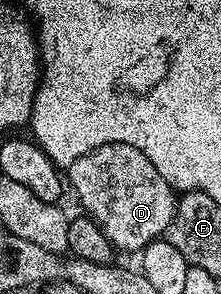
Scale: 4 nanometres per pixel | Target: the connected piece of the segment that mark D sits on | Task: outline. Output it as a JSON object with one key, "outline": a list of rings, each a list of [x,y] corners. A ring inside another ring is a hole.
{"outline":[[[113,143],[112,145],[100,145],[92,149],[92,153],[84,153],[68,169],[68,183],[74,186],[78,199],[82,202],[81,210],[89,215],[98,227],[104,232],[106,238],[114,244],[119,252],[134,251],[141,253],[154,239],[161,239],[166,234],[168,225],[174,216],[174,204],[176,192],[174,188],[160,177],[160,172],[140,149],[132,149],[132,145]]]}

